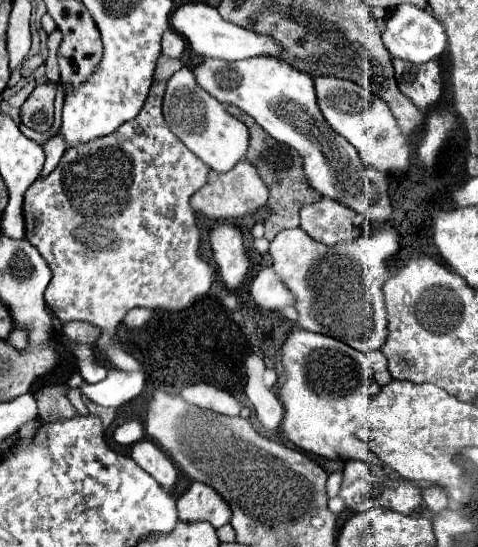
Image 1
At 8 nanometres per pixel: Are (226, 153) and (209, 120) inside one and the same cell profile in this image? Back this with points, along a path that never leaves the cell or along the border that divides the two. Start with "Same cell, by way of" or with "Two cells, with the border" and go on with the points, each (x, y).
Same cell, by way of (214, 137)

